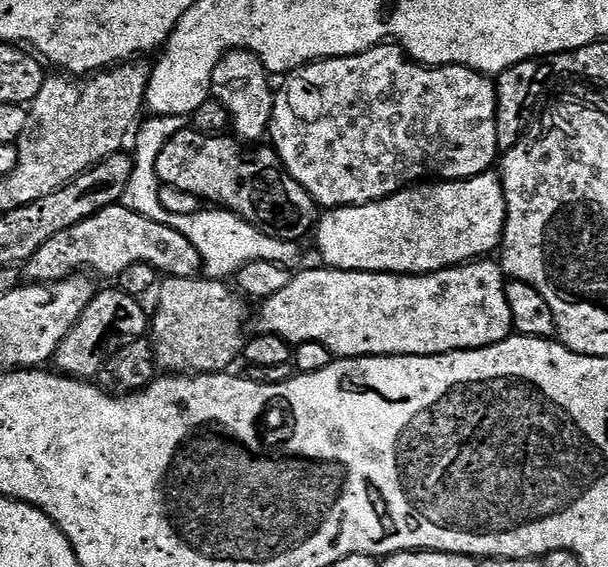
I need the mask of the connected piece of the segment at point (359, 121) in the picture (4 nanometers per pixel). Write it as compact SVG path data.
M382 43L371 47L367 51L363 51L359 55L347 55L346 57L332 57L326 61L310 61L308 65L301 66L300 69L293 70L284 78L285 81L276 90L273 98L273 118L269 124L268 136L273 137L271 141L272 148L276 149L279 159L282 165L285 166L285 170L288 171L296 181L304 187L310 195L312 195L318 206L324 207L326 210L341 209L344 205L366 205L372 201L381 201L384 197L390 197L396 193L400 193L403 189L408 189L418 183L428 182L430 179L436 179L437 181L466 181L472 177L477 177L480 173L488 173L494 168L495 162L499 157L499 150L497 148L497 86L492 80L484 73L476 73L474 69L468 69L462 65L420 65L417 61L412 61L410 57L405 53L404 49L396 43Z

